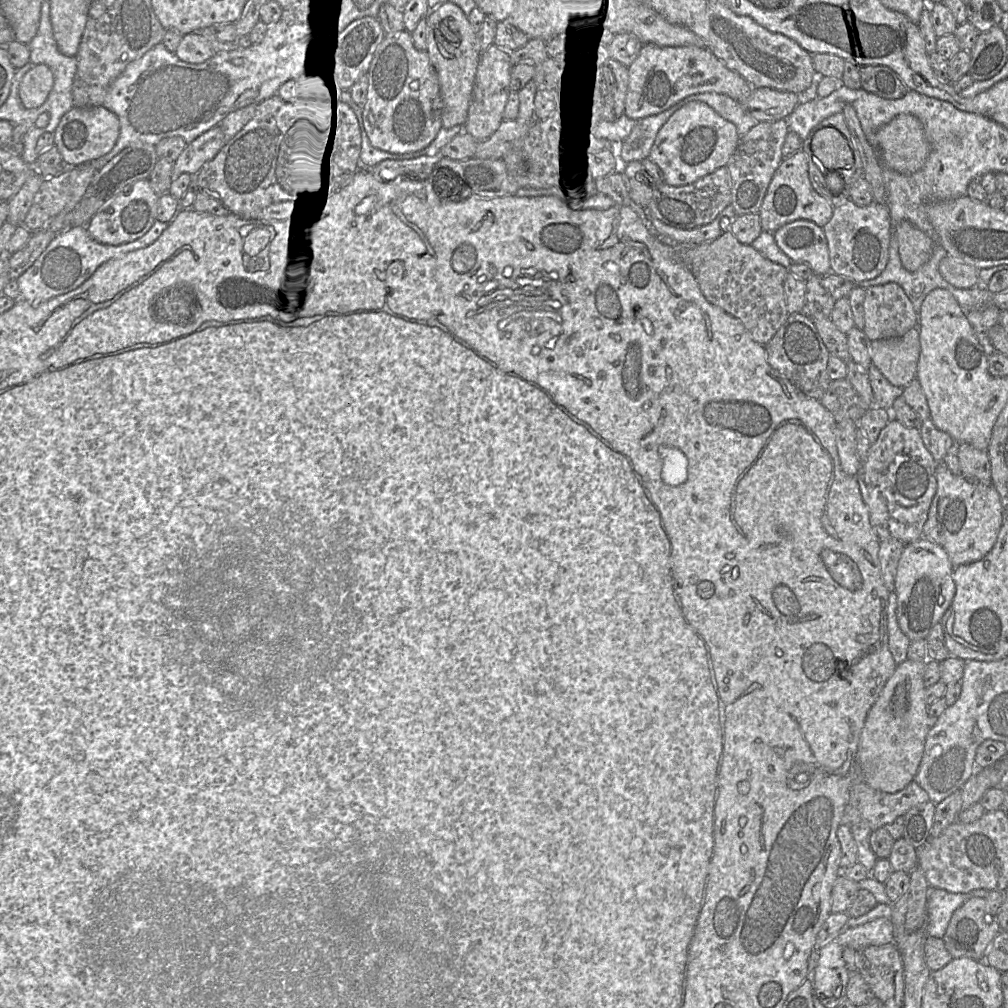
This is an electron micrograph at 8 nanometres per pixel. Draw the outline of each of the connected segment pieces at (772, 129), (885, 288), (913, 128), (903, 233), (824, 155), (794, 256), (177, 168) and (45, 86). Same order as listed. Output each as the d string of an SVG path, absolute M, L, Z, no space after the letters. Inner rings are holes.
M785 119L772 122L759 122L739 139L728 169L732 180L731 205L736 214L759 213L772 177L779 167L782 148L789 132Z
M897 283L868 287L863 307L862 330L871 341L902 337L917 327L917 314L913 305Z
M899 114L877 132L877 153L885 168L902 174L920 170L930 151L921 121L912 114Z
M903 220L894 225L894 237L903 267L917 271L928 262L933 252L934 241L911 222Z
M834 127L818 130L812 138L811 150L828 171L853 164L853 152L845 136Z
M798 219L782 226L773 235L779 248L792 262L808 264L819 276L831 273L828 243L822 227Z
M215 126L188 143L184 151L174 161L172 179L182 174L195 175L212 160L230 139L226 139L219 126Z
M37 64L22 78L19 98L26 109L35 109L44 104L54 85L52 70L45 64Z

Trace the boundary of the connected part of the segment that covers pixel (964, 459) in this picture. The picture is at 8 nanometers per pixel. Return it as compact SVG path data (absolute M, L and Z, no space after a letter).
M966 443L956 445L962 476L982 484L993 484L988 450L977 449Z

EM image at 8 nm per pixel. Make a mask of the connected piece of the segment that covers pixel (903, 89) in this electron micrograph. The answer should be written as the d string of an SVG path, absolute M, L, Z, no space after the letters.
M861 66L860 75L862 89L885 99L899 99L909 91L899 75L887 66Z

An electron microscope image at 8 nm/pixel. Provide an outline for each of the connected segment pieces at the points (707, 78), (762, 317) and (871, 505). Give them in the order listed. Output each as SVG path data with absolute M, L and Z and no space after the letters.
M644 43L637 58L628 67L628 77L624 115L634 120L659 114L693 94L715 92L744 102L753 89L708 48L694 45L659 46Z
M731 231L694 247L689 268L704 297L739 319L755 342L766 345L789 316L784 292L788 269L769 260L751 244L739 242Z
M891 419L880 431L856 475L879 541L899 540L910 544L923 537L924 524L937 490L937 465L925 447L918 428L908 428Z

